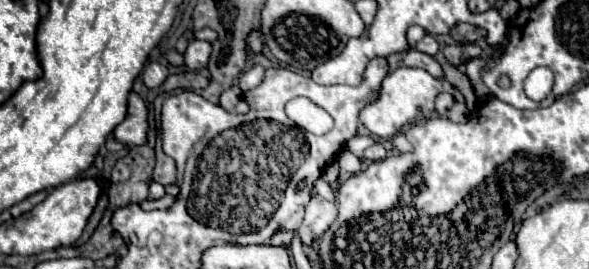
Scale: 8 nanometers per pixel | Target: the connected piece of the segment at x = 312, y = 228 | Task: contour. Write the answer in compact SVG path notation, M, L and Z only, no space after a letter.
M311 197L307 211L305 211L305 219L299 227L299 237L305 245L311 245L317 237L321 237L321 233L325 233L329 229L329 225L335 221L337 217L337 207L331 201L325 201L321 197Z

